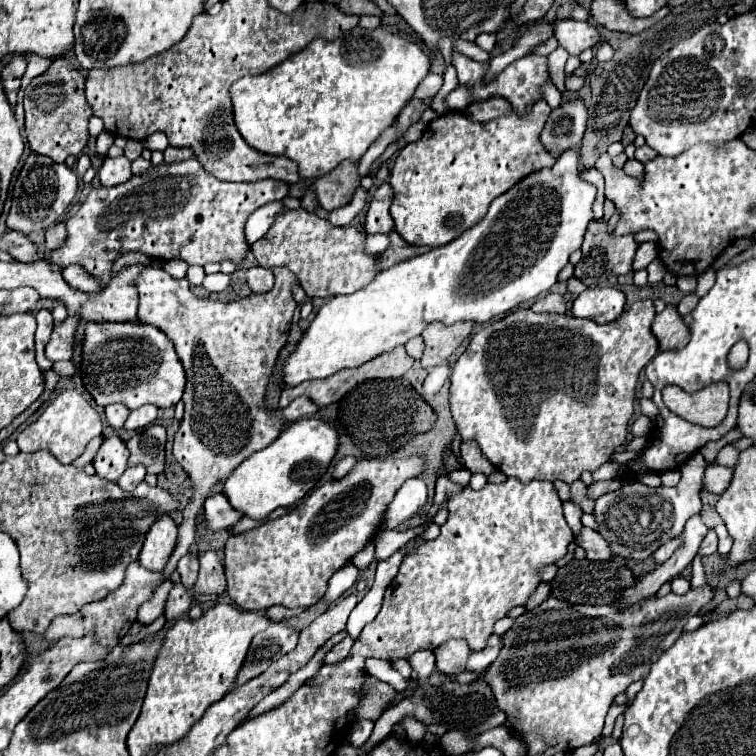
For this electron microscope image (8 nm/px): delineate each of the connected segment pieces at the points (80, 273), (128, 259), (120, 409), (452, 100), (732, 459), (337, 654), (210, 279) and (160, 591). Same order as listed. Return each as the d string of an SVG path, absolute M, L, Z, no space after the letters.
M69 265L69 267L63 269L61 275L63 275L63 279L67 281L69 287L83 291L83 293L93 293L99 287L99 283L81 265Z
M125 253L123 257L119 257L119 263L115 263L115 267L113 267L113 275L123 267L123 265L133 265L135 261L149 261L147 259L147 255L141 255L141 253Z
M115 403L115 405L107 405L105 407L105 415L107 415L107 423L113 427L113 429L121 429L123 423L127 421L129 417L129 409L121 403Z
M457 87L447 95L447 105L451 111L465 111L471 101L471 95L467 95L467 87Z
M727 445L727 447L721 449L721 453L717 455L717 461L715 461L715 463L733 467L733 465L737 465L737 461L739 461L739 453L741 453L741 451L739 451L735 445Z
M345 635L345 639L343 639L341 643L337 643L337 645L327 653L327 657L325 657L325 665L333 665L333 663L343 661L343 659L349 655L353 643L355 643L355 641L353 641L349 635Z
M213 273L213 275L207 275L201 283L203 289L207 289L209 293L219 293L223 289L227 289L231 283L231 275L225 275L225 273Z
M165 581L163 585L157 585L151 599L145 601L141 607L139 607L139 615L137 615L137 621L141 623L153 623L161 613L163 613L163 607L165 607L165 599L171 591L173 583L171 581Z

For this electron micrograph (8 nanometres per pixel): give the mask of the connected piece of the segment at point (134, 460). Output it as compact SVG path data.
M151 425L143 429L127 441L127 449L131 451L129 465L147 463L147 459L151 459L151 473L161 475L165 469L165 427Z

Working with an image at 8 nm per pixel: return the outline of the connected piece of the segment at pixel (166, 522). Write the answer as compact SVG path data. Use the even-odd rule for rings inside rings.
M165 515L147 533L143 551L139 555L139 563L149 571L163 571L173 549L177 545L177 525L175 521Z

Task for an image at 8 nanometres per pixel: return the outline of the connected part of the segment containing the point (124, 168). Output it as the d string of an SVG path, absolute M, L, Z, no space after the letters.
M105 157L103 165L99 167L99 181L105 187L115 187L119 183L125 183L127 179L131 179L131 161L127 157Z

